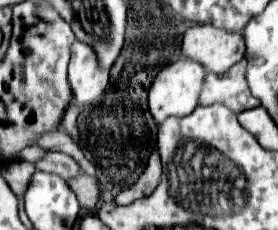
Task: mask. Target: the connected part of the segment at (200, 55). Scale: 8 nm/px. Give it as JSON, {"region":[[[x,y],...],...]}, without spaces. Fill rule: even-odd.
{"region":[[[195,24],[185,36],[181,50],[187,58],[201,62],[209,72],[223,74],[243,60],[245,40],[237,32],[215,28],[211,24]]]}

